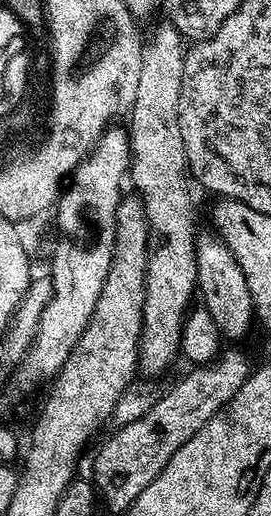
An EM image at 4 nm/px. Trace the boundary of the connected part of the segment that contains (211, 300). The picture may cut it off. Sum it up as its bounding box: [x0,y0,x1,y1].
[197,233,255,340]

